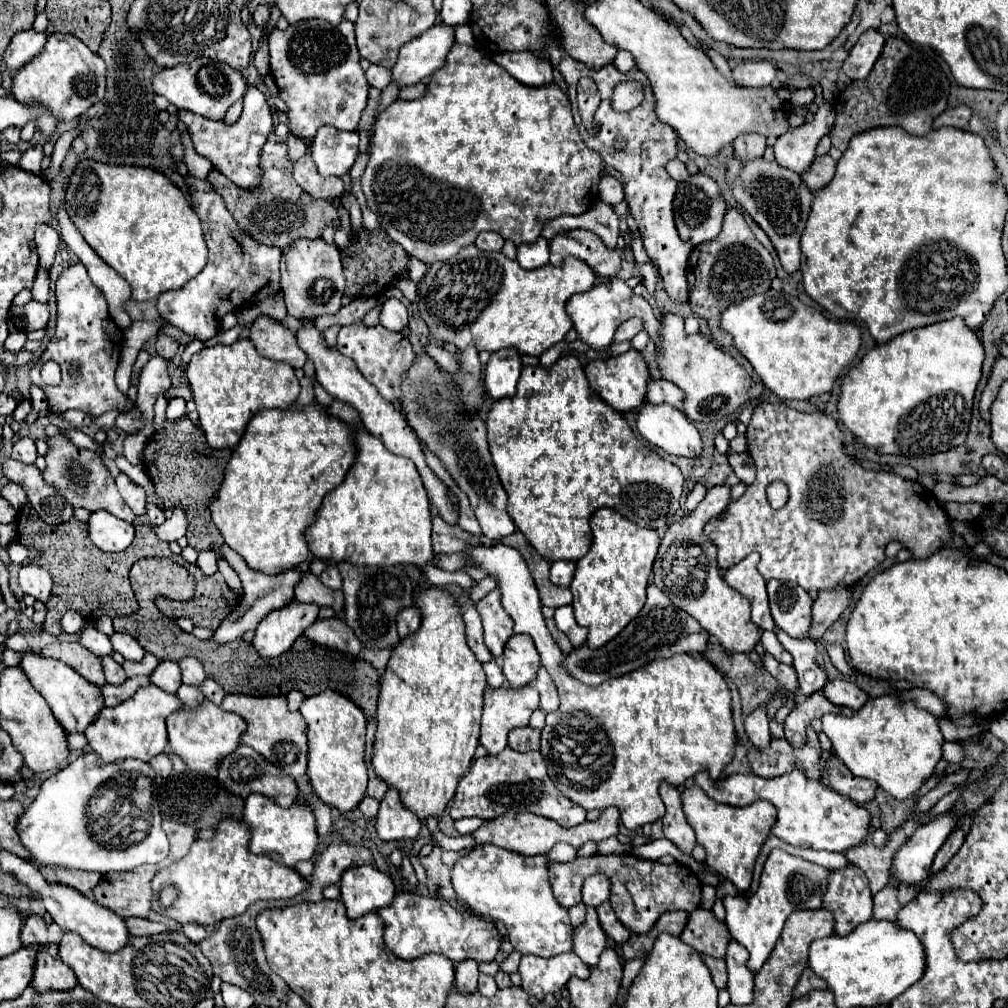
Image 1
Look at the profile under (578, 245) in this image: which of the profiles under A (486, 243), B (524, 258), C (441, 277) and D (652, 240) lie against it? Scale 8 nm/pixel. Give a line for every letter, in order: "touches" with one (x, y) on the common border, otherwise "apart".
A: apart
B: touches (549, 251)
C: touches (578, 259)
D: apart

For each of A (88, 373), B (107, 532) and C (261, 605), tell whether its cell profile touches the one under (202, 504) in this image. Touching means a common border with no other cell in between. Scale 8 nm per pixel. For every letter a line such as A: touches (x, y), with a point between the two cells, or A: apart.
A: apart
B: apart
C: touches (217, 544)

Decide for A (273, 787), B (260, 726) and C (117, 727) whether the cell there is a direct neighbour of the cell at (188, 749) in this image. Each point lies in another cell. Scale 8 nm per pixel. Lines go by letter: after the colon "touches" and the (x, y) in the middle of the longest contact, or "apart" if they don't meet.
A: touches (223, 757)
B: touches (240, 717)
C: touches (166, 728)

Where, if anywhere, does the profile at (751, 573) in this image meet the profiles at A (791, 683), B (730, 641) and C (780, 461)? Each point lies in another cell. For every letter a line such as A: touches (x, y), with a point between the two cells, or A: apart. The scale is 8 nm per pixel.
A: apart
B: touches (746, 599)
C: touches (757, 563)

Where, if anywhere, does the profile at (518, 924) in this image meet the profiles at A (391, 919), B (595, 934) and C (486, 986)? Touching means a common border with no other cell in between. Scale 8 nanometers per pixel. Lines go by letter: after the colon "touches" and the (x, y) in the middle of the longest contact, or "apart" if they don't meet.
A: touches (483, 917)
B: touches (572, 938)
C: apart

